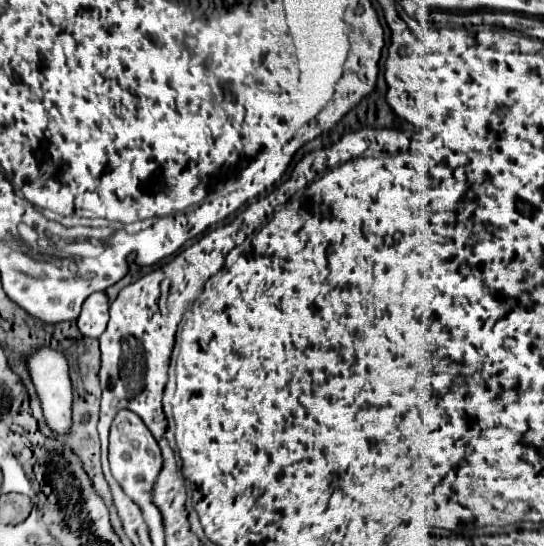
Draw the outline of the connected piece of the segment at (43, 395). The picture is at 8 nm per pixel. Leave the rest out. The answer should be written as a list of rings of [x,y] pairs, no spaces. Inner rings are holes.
[[[37,347],[29,357],[27,357],[27,371],[31,377],[31,383],[35,387],[37,399],[43,409],[43,417],[47,427],[55,435],[69,435],[71,433],[71,405],[73,405],[73,389],[71,389],[71,379],[69,379],[69,365],[67,359],[61,351],[51,349],[51,347]]]

